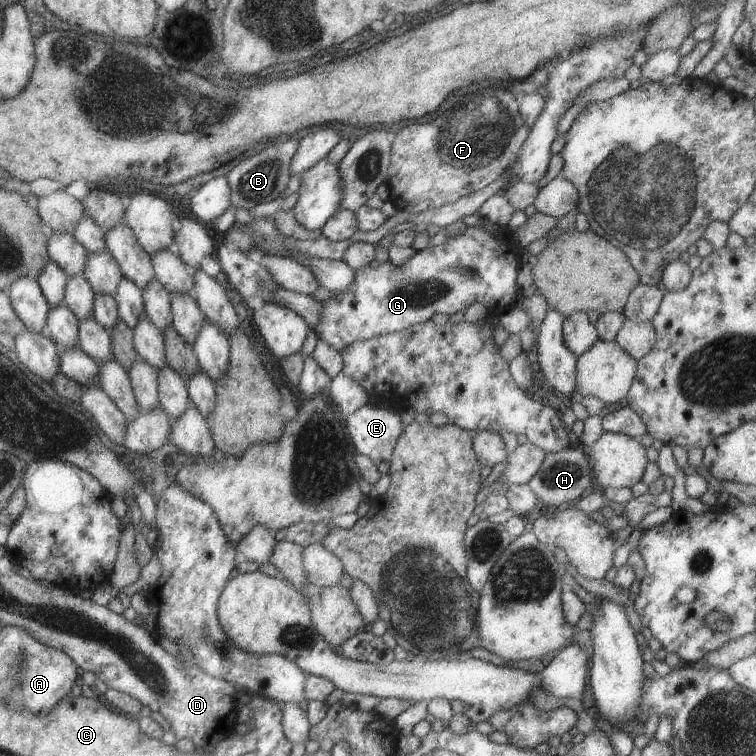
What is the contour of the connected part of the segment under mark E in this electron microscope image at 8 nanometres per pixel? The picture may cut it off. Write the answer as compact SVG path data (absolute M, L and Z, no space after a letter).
M368 402L357 408L355 412L346 415L342 421L355 453L365 455L372 460L372 464L375 465L380 475L387 474L393 447L403 428L398 410L389 405L377 408L374 403Z

